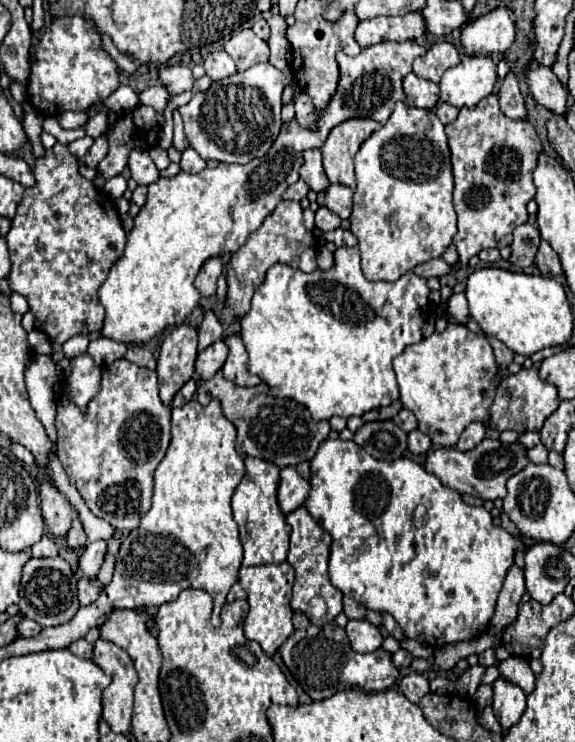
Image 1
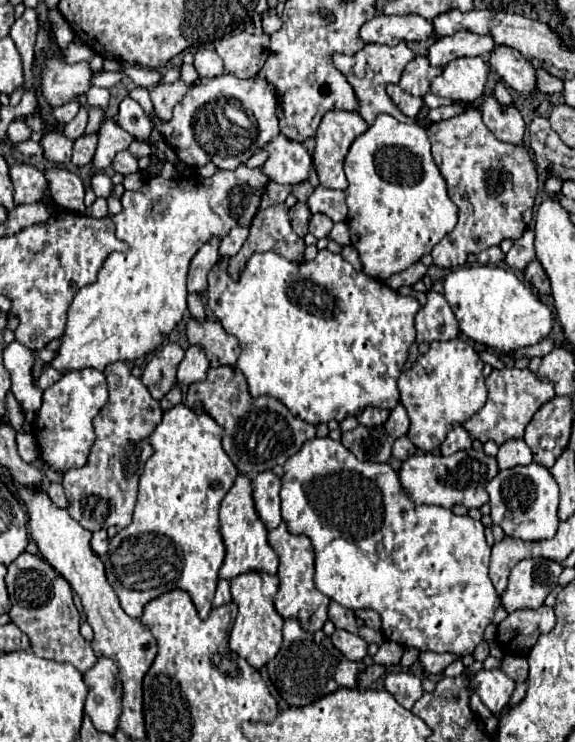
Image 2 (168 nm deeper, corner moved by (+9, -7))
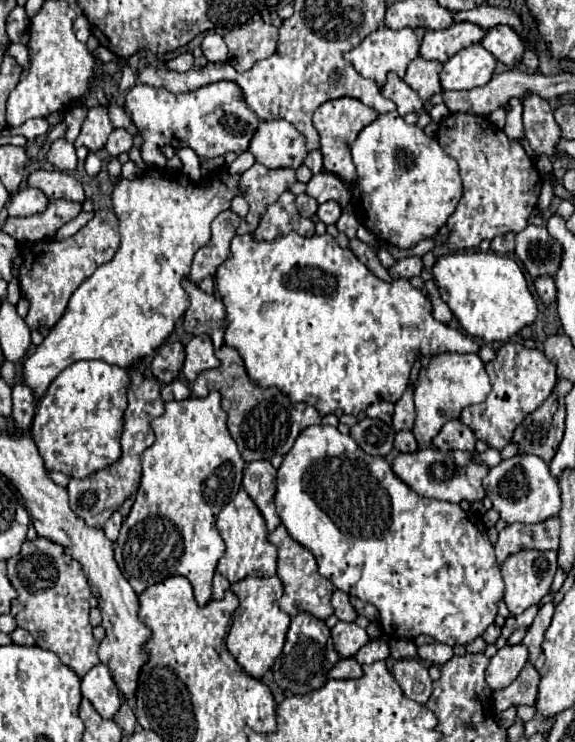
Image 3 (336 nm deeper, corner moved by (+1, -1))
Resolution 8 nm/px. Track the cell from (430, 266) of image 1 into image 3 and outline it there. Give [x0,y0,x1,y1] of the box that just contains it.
[388,257,422,279]

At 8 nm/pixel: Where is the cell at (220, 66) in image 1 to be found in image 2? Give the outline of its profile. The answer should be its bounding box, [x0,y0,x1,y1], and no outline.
[194,51,224,79]

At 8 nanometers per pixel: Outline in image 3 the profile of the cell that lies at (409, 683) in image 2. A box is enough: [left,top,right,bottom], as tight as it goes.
[392,659,432,703]

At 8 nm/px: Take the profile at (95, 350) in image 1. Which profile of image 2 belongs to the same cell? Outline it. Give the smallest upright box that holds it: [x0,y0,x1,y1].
[36,367,64,389]

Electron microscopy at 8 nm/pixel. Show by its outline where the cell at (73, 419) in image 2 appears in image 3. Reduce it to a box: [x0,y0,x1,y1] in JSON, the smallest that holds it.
[32,361,128,479]

